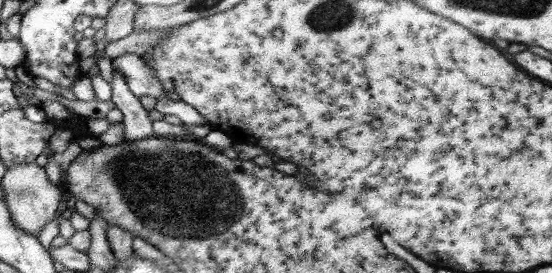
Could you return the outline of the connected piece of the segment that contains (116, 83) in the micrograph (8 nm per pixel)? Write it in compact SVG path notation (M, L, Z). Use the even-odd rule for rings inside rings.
M114 70L111 102L123 113L125 142L135 142L153 137L152 120L141 101L130 91L127 82L118 70Z

